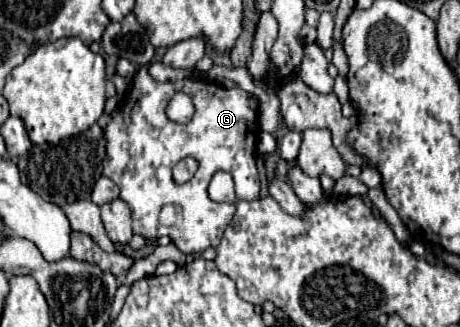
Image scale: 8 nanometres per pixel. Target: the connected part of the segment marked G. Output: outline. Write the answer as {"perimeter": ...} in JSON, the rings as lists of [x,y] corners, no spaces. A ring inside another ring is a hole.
{"perimeter":[[[140,67],[124,107],[106,127],[108,143],[104,161],[104,175],[120,187],[120,199],[132,209],[134,233],[140,233],[148,241],[168,235],[182,253],[202,253],[208,247],[220,245],[224,231],[236,213],[236,205],[212,201],[208,197],[208,185],[214,173],[226,171],[234,179],[236,201],[258,199],[260,179],[254,159],[260,133],[256,127],[258,107],[258,97],[240,87],[226,89],[216,81],[206,79],[160,83],[146,67]],[[178,91],[186,93],[196,109],[192,119],[184,125],[166,117],[166,107]],[[184,157],[194,157],[198,161],[198,171],[188,183],[174,185],[172,167]],[[166,205],[176,209],[174,221],[168,225],[160,221],[160,213]]]}

